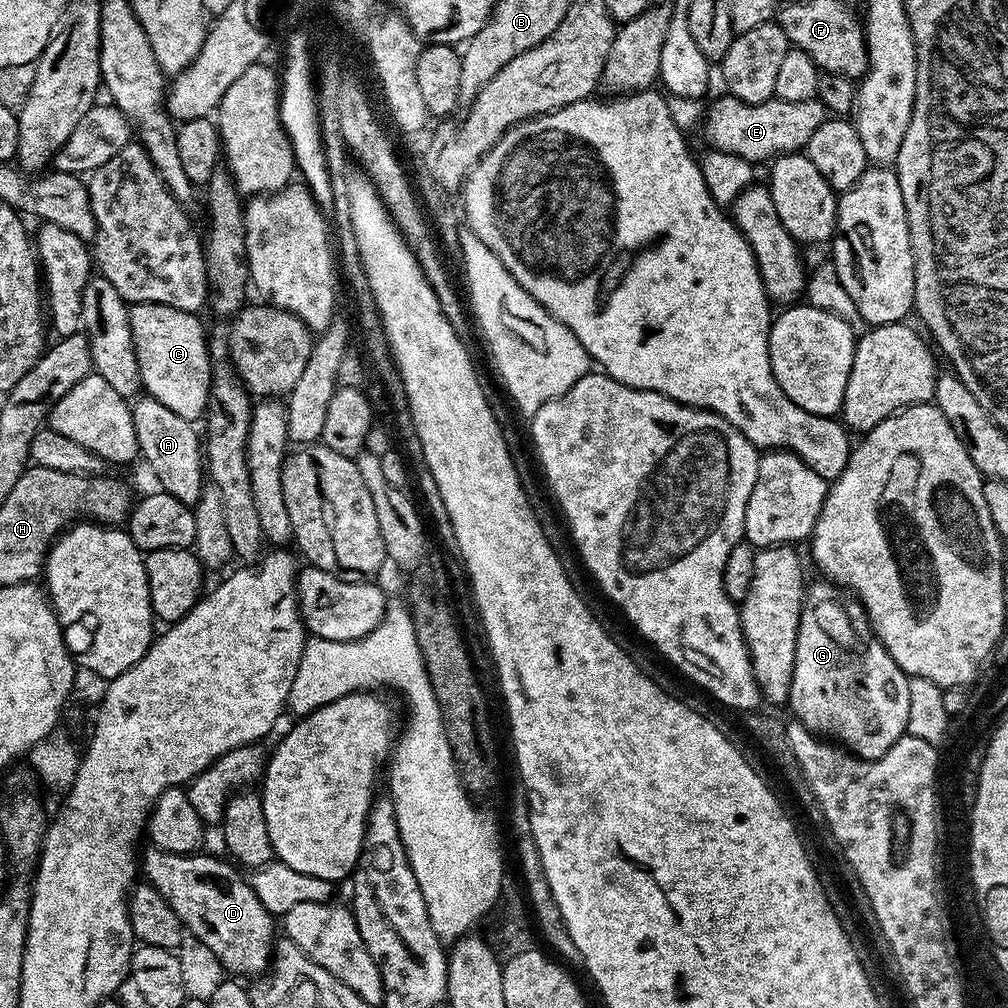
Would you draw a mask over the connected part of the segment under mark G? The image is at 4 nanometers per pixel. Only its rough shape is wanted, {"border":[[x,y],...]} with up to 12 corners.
{"border":[[809,583],[787,707],[862,760],[906,735],[909,677],[864,605]]}

